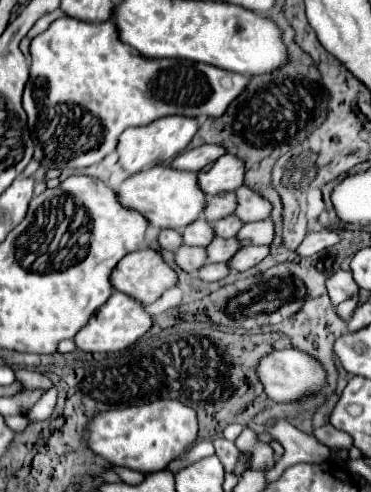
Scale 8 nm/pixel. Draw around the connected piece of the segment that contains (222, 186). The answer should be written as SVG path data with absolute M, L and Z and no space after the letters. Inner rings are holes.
M229 153L221 155L217 161L197 171L197 185L207 195L235 191L241 187L241 179L243 179L241 159Z

